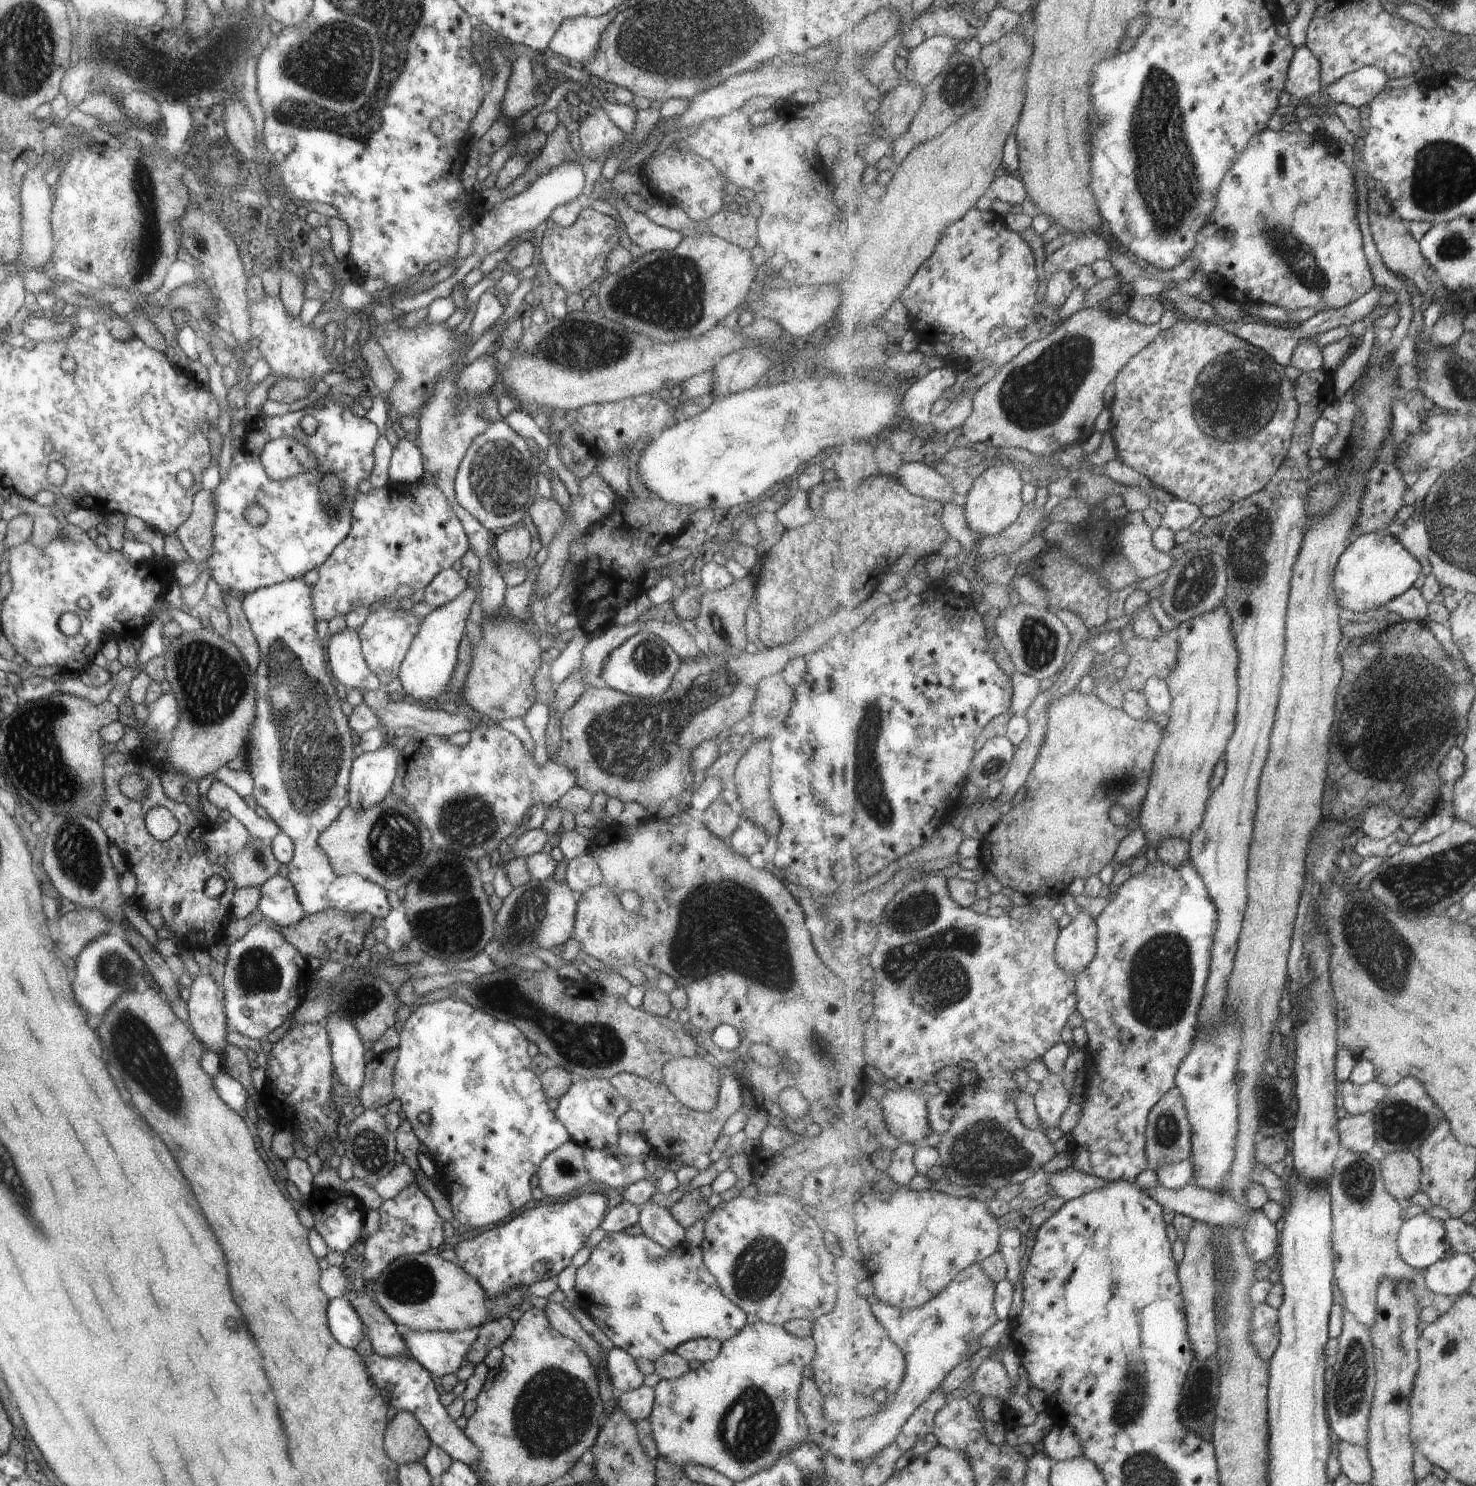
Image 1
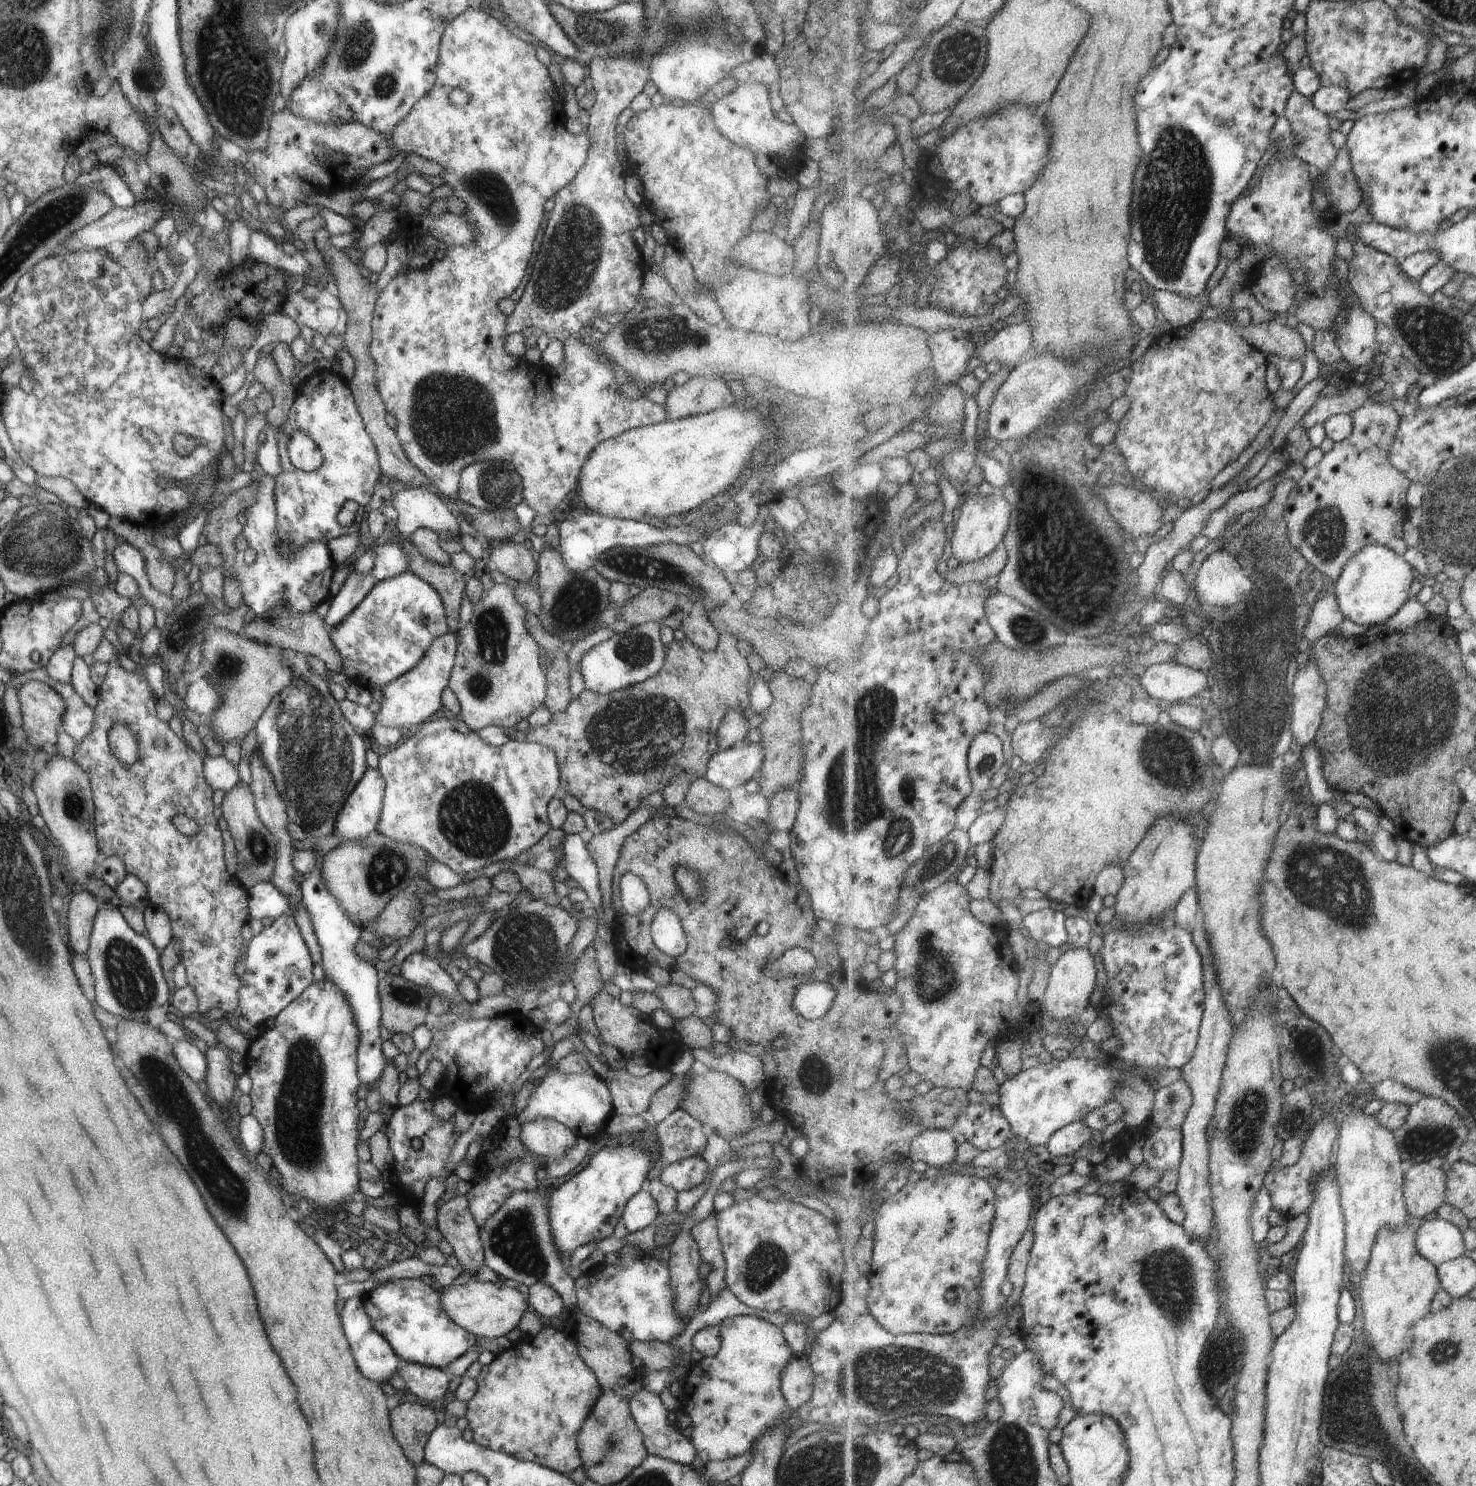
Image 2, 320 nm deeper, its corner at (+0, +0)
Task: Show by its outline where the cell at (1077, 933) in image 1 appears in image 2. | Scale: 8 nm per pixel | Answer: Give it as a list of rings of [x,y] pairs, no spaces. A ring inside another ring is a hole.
[[[1069,949],[1053,965],[1044,998],[1039,1003],[1040,1010],[1049,1012],[1053,1019],[1068,1027],[1071,1021],[1085,1010],[1091,1000],[1091,994],[1097,986],[1097,964],[1092,952],[1087,949]]]

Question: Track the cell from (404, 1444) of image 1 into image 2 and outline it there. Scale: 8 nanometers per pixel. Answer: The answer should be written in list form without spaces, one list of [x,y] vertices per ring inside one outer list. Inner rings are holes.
[[[401,1402],[390,1410],[390,1428],[393,1436],[403,1448],[405,1456],[409,1462],[413,1462],[415,1467],[424,1460],[424,1444],[431,1431],[436,1427],[435,1407],[422,1406],[418,1402]]]

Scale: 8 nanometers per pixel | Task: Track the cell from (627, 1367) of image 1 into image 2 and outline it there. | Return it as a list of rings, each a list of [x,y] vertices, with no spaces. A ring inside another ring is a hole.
[[[645,1389],[636,1391],[629,1399],[629,1410],[636,1427],[641,1431],[643,1446],[649,1455],[662,1459],[672,1460],[676,1463],[689,1465],[696,1448],[692,1445],[691,1440],[681,1435],[677,1428],[671,1427],[672,1424],[668,1419],[668,1410],[661,1403],[658,1394],[647,1392]]]

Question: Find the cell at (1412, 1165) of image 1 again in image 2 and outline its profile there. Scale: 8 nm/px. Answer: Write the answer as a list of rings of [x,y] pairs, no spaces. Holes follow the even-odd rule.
[[[1439,1162],[1407,1165],[1404,1195],[1410,1217],[1422,1219],[1446,1202],[1448,1176]]]

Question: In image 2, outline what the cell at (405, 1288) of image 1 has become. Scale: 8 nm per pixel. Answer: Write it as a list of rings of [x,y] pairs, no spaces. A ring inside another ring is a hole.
[[[470,1278],[465,1284],[443,1288],[440,1306],[443,1312],[458,1326],[475,1336],[497,1338],[517,1327],[521,1314],[527,1308],[527,1301],[514,1287],[507,1287],[499,1278],[496,1282],[480,1282]]]

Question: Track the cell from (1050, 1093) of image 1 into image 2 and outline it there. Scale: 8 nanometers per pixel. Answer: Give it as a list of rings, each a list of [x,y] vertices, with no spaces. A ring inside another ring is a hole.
[[[1084,1121],[1071,1123],[1053,1134],[1046,1148],[1046,1156],[1065,1156],[1077,1152],[1091,1140],[1091,1129]]]

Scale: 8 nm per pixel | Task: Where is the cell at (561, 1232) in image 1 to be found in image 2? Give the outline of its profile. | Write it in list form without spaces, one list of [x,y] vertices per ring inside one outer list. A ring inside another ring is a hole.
[[[644,1146],[604,1147],[582,1171],[553,1190],[548,1198],[548,1225],[558,1253],[571,1252],[577,1246],[611,1236],[627,1201],[645,1186],[651,1163],[655,1164],[653,1155]]]

